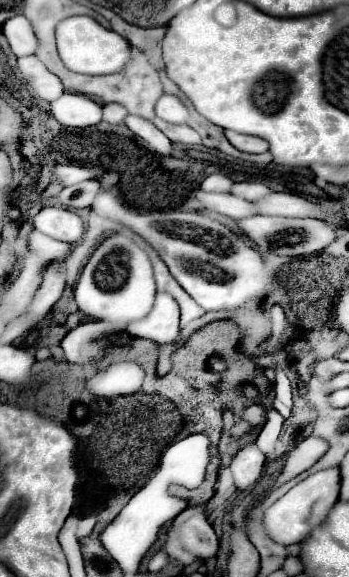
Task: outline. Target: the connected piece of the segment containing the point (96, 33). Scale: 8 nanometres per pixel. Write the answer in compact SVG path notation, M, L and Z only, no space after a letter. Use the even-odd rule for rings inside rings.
M70 16L56 26L56 48L64 66L78 74L120 72L130 60L130 44L120 34L106 30L90 16Z

